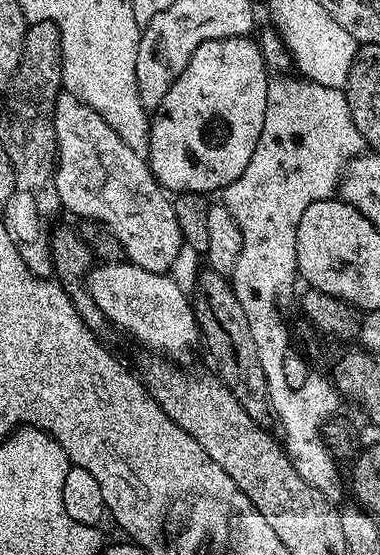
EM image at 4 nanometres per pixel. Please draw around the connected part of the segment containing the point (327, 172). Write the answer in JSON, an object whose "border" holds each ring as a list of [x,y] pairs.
{"border":[[[275,75],[267,82],[267,106],[265,107],[265,127],[261,127],[261,139],[257,139],[257,151],[249,159],[249,164],[233,183],[222,190],[221,201],[229,207],[233,219],[237,219],[237,227],[241,227],[243,246],[241,255],[235,264],[235,270],[229,275],[233,291],[237,295],[237,303],[241,303],[245,311],[245,319],[249,319],[249,331],[253,331],[253,347],[257,347],[257,359],[261,363],[261,371],[265,373],[265,383],[269,387],[269,399],[274,420],[279,421],[278,432],[287,458],[297,467],[297,475],[325,495],[333,503],[339,503],[343,493],[345,497],[345,477],[339,474],[340,462],[325,447],[323,442],[323,425],[336,416],[334,388],[291,389],[285,383],[285,355],[289,352],[287,345],[287,325],[283,322],[283,304],[294,298],[295,281],[297,282],[297,223],[301,223],[301,215],[307,208],[318,201],[328,200],[338,190],[345,170],[356,157],[364,152],[363,136],[357,131],[357,123],[353,123],[353,115],[349,111],[347,95],[343,89],[321,87],[321,83],[308,81],[302,75]]]}

